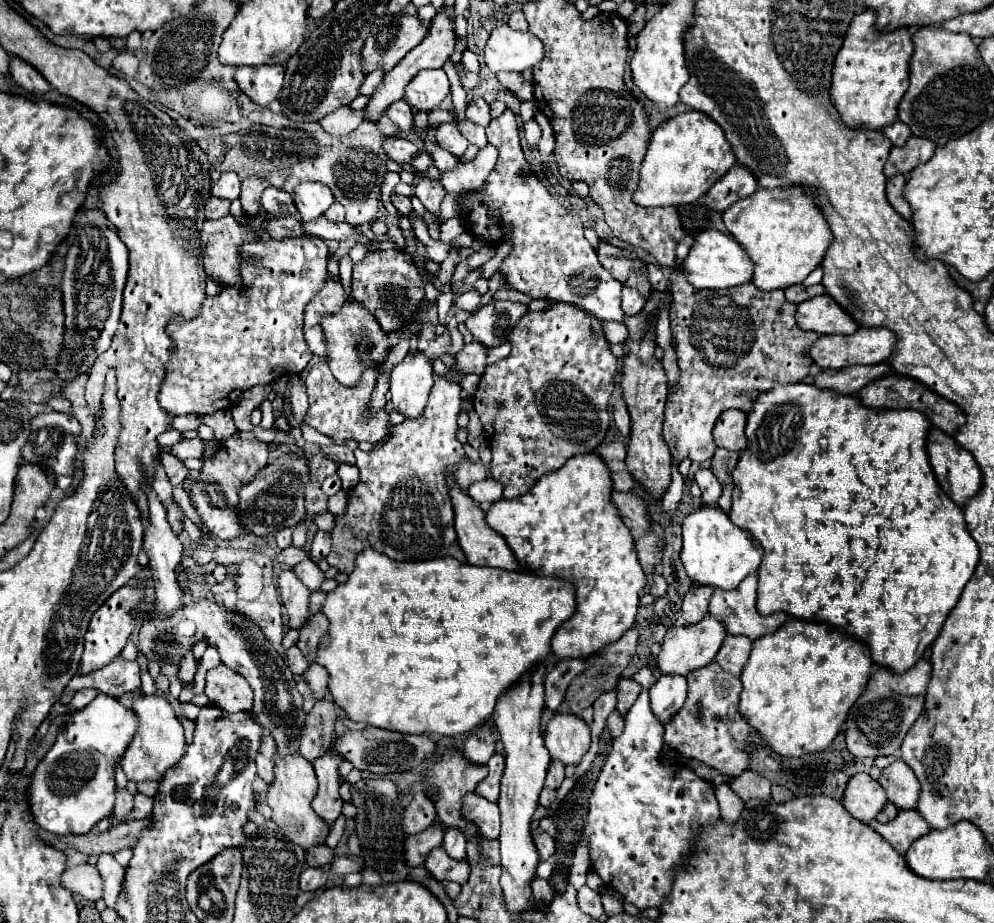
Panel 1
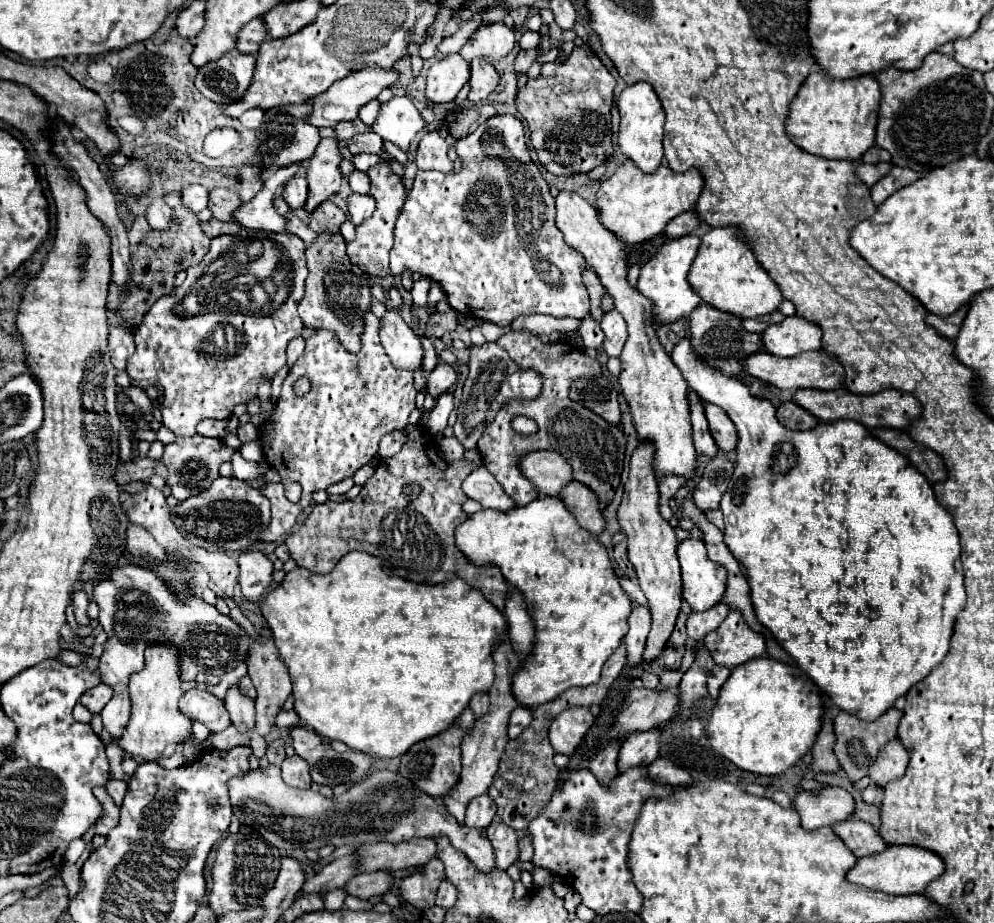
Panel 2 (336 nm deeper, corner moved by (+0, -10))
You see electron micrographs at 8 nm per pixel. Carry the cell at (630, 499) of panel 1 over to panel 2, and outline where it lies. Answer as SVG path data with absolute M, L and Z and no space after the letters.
M571 481L563 491L559 493L559 499L567 505L567 509L575 515L579 525L587 529L593 535L599 535L605 527L605 517L599 509L599 501L595 495L591 495L591 489L585 485Z

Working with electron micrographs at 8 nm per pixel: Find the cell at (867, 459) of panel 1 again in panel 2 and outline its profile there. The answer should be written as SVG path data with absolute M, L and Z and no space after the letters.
M689 337L681 339L673 347L671 359L683 373L687 385L701 397L701 401L719 405L737 425L737 431L739 431L737 467L733 473L733 483L721 499L721 511L725 517L723 535L725 535L725 545L735 555L737 563L741 563L743 567L743 575L749 583L751 601L753 601L759 623L765 625L773 633L779 645L817 683L817 687L823 691L823 695L827 695L831 705L863 721L879 719L901 695L905 695L915 683L925 679L929 671L937 667L949 651L955 617L965 605L963 567L959 559L961 547L959 547L959 535L957 535L953 517L937 503L935 493L931 485L927 483L927 479L923 479L923 475L919 475L919 471L915 471L915 467L911 467L911 463L903 455L899 455L891 447L873 439L861 423L845 419L845 421L833 421L833 423L819 423L815 429L809 429L809 431L789 431L777 421L775 407L767 399L753 397L741 381L723 375L719 369L703 361L693 351Z

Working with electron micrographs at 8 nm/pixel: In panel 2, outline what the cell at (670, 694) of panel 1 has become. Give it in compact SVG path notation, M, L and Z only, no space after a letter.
M645 731L631 735L621 743L617 771L627 771L627 767L651 765L659 755L659 731Z

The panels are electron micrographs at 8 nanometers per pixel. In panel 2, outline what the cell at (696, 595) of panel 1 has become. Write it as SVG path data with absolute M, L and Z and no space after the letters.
M717 603L715 607L701 611L701 613L691 613L687 619L687 635L693 641L701 641L707 633L715 631L721 621L727 617L729 609L725 607L725 603Z

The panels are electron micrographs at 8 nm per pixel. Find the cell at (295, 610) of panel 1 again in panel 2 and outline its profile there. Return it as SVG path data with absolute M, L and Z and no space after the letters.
M243 551L237 563L239 561L241 561L239 565L241 591L249 601L259 601L271 585L273 563L261 551Z

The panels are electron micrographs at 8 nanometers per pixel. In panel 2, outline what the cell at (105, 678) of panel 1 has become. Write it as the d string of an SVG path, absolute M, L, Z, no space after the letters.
M101 683L101 685L97 685L95 689L89 689L87 693L83 693L83 697L79 699L79 703L81 703L83 707L87 707L91 713L101 713L103 707L109 703L111 695L113 695L111 687L107 687L107 685Z

